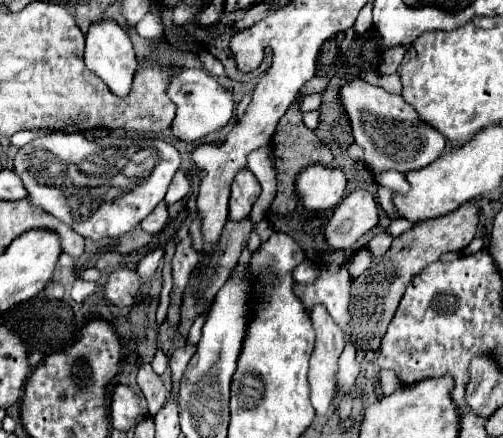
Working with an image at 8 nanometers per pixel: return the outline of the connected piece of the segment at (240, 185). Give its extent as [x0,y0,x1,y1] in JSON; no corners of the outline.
[228,168,260,222]

